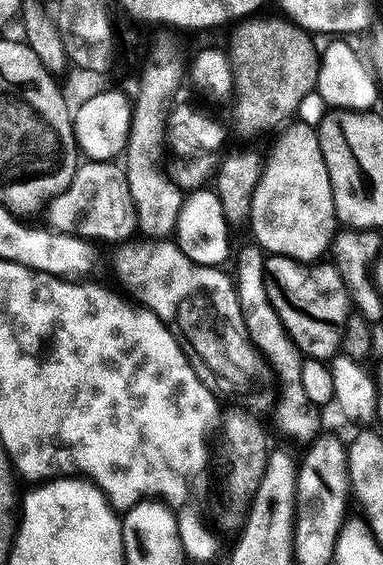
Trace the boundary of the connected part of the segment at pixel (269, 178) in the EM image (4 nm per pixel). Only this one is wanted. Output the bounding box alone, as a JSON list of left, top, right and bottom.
[247,122,339,262]

